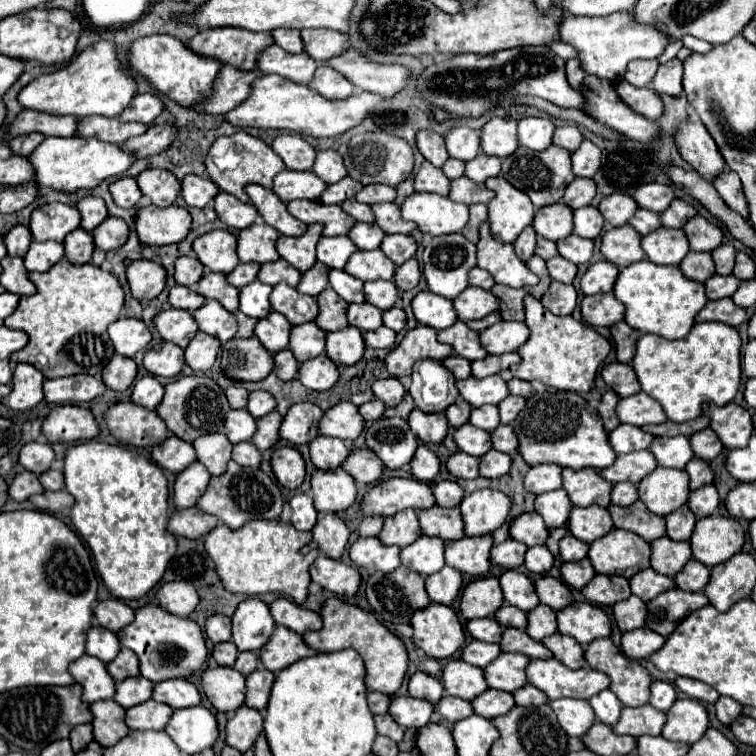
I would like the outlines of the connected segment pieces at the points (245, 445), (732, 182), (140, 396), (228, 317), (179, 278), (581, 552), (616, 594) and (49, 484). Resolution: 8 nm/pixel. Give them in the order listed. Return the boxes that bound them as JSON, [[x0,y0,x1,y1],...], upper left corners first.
[[233,442,261,468],[713,170,749,220],[133,376,163,410],[193,300,237,344],[175,256,203,288],[559,534,589,562],[581,574,631,606],[39,470,63,490]]

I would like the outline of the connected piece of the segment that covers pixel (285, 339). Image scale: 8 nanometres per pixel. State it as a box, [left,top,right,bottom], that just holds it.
[255,312,291,354]

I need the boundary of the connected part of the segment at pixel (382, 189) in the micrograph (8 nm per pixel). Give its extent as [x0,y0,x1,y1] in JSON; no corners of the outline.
[355,184,395,204]

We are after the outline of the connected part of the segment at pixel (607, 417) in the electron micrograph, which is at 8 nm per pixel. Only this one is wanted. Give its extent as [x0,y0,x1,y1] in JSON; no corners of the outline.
[597,390,619,432]

